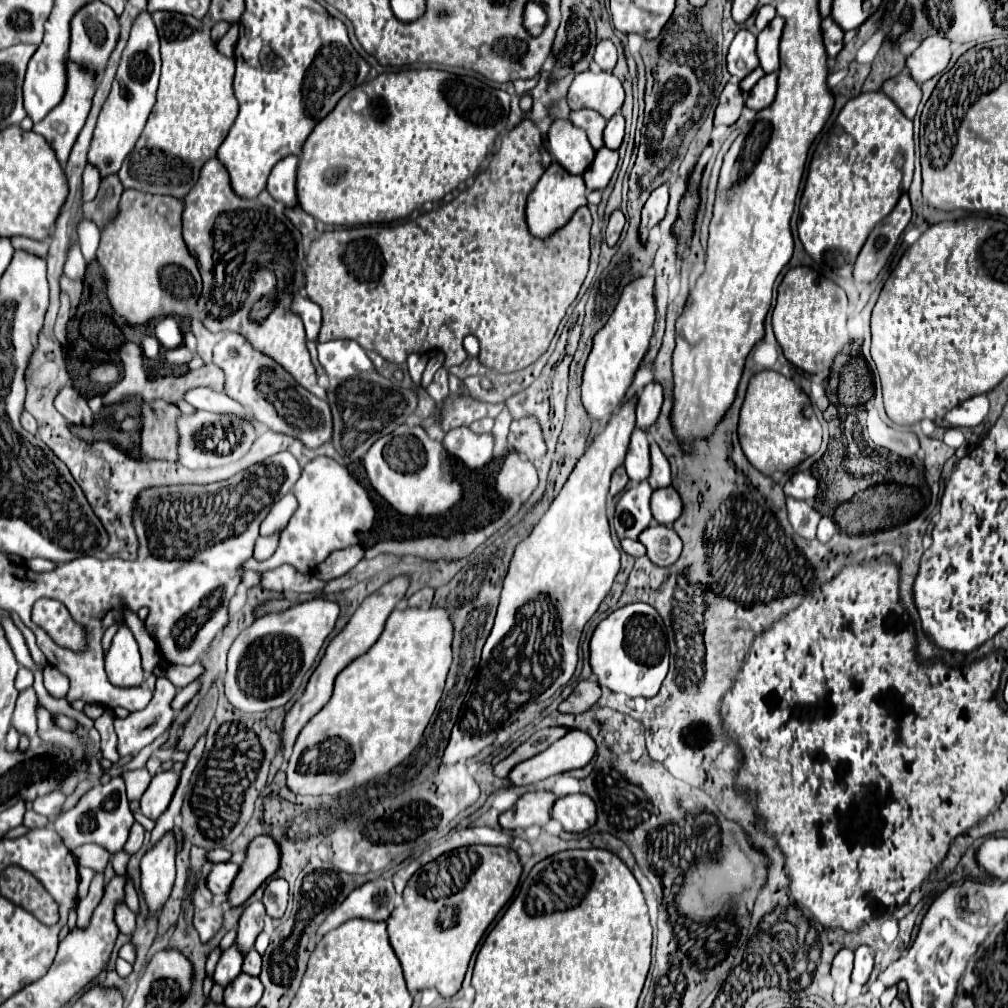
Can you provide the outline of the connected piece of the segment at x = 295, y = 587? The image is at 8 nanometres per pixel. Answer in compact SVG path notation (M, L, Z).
M280 566L276 570L262 574L262 588L276 590L280 594L300 594L300 592L318 592L326 582L318 580L312 574L300 574L294 566Z

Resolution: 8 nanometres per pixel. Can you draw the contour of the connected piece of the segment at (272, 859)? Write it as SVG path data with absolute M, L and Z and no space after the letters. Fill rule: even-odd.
M258 836L246 848L246 858L240 864L238 878L234 878L234 886L228 894L228 906L244 904L254 890L278 870L280 850L272 838Z

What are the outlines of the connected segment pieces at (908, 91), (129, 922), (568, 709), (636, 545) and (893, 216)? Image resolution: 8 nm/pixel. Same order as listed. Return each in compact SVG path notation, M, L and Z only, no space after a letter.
M898 74L890 80L884 82L882 86L882 92L886 96L890 96L896 106L912 120L914 114L916 114L916 108L922 100L922 90L920 90L920 84L914 82L914 78L910 74Z
M118 902L114 908L114 922L118 926L118 930L122 934L132 934L134 932L134 922L136 922L136 914L126 906L126 902Z
M582 680L576 684L572 694L558 706L562 714L580 714L592 708L600 698L600 686L596 680Z
M624 538L624 540L620 540L620 546L622 546L622 550L624 550L626 554L630 554L630 556L634 556L634 558L640 558L640 556L646 554L646 548L644 548L638 540Z
M902 194L898 204L894 206L894 210L882 220L882 224L874 226L874 230L866 238L862 250L858 252L858 258L856 258L854 270L852 270L852 276L856 282L870 284L876 280L878 272L888 262L900 234L908 226L910 216L912 216L912 210L910 210L908 194Z

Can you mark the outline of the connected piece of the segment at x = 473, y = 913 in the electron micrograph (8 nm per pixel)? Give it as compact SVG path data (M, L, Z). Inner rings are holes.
M466 846L438 856L408 880L404 904L386 922L410 992L436 988L450 998L460 990L480 938L512 898L520 874L522 864L512 848Z

